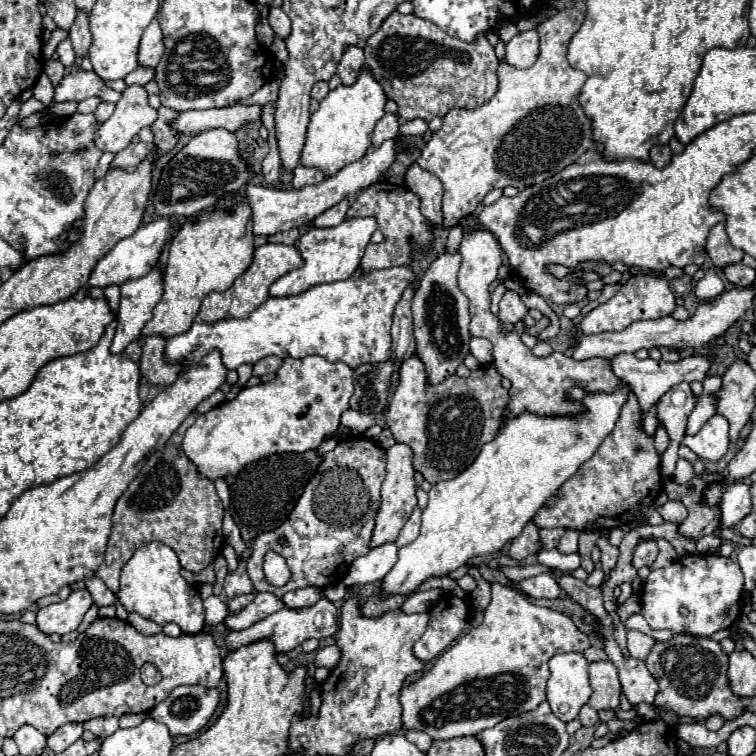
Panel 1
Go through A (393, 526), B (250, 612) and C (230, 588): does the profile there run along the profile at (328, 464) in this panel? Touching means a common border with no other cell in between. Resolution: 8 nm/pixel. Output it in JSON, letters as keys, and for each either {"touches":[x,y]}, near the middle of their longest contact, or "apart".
{"A":{"touches":[380,498]},"B":{"touches":[270,592]},"C":{"touches":[247,570]}}

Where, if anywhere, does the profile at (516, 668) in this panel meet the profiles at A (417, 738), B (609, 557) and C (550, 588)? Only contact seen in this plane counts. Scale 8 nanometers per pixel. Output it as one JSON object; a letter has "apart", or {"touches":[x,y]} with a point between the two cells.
{"A":{"touches":[421,731]},"B":"apart","C":{"touches":[520,590]}}

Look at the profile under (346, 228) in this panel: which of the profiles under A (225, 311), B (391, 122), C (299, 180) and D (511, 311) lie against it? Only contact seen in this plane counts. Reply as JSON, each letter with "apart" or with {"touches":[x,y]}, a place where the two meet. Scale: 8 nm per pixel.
{"A":{"touches":[288,271]},"B":"apart","C":"apart","D":"apart"}

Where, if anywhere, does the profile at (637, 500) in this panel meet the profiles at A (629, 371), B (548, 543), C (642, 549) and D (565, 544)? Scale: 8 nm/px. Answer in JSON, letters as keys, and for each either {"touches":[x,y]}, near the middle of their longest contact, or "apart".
{"A":{"touches":[638,402]},"B":{"touches":[552,527]},"C":"apart","D":{"touches":[573,529]}}

